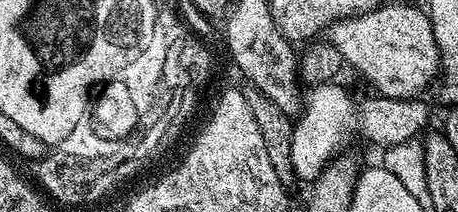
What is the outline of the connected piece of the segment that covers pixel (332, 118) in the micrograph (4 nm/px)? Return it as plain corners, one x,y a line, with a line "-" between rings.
339,83
316,85
308,93
311,94
306,94
305,106
291,131
292,169
300,182
313,182
328,164
344,152
342,149
347,141
347,133
352,131
358,119
359,131
364,139
382,147
416,140
428,128
427,109
419,99
398,101
392,97
375,95
372,101
364,103
358,113
350,95

